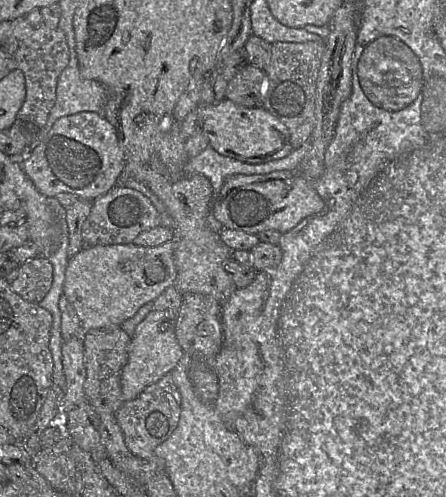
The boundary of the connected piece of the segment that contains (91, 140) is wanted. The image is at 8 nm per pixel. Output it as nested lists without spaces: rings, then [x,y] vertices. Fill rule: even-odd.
[[[88,111],[63,116],[56,120],[48,131],[45,128],[45,137],[19,159],[25,174],[44,196],[56,197],[62,192],[67,192],[89,201],[95,200],[116,186],[125,167],[125,154],[114,127],[102,113]]]

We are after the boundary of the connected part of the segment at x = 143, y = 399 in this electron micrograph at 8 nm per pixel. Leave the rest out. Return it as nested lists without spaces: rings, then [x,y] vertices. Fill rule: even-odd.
[[[171,374],[146,387],[136,398],[124,402],[115,417],[128,450],[137,458],[163,466],[155,454],[155,448],[164,442],[177,427],[181,414],[181,395]]]

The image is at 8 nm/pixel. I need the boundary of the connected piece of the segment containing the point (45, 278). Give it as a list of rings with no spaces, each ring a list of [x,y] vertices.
[[[38,256],[21,263],[17,278],[9,284],[24,300],[38,304],[49,292],[52,282],[52,264],[47,258]]]

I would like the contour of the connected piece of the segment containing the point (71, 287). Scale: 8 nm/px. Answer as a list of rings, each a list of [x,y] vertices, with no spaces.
[[[166,242],[160,246],[143,247],[130,244],[85,246],[68,260],[63,283],[63,295],[74,307],[84,332],[92,329],[120,326],[131,318],[141,306],[152,303],[170,286],[177,277],[174,261],[176,242]]]

